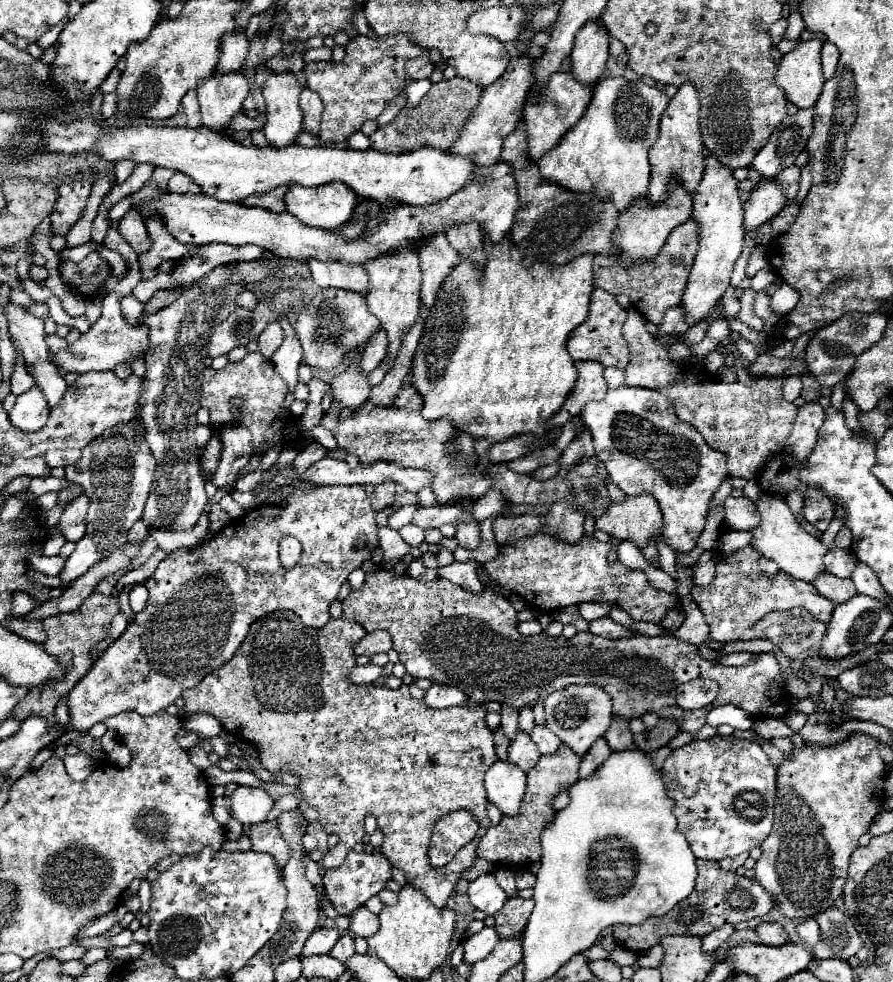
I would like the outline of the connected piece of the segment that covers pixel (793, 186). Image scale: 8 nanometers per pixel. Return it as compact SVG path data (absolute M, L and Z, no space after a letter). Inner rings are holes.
M791 165L789 169L783 169L775 177L775 183L781 187L781 191L785 191L785 205L789 205L791 201L795 201L795 195L799 189L799 169L795 165Z

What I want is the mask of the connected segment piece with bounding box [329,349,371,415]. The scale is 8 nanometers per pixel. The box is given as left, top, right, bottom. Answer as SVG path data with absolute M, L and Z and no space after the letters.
M357 349L355 361L343 373L335 375L335 379L331 383L335 401L331 405L329 415L337 415L339 409L343 409L343 407L355 407L357 409L369 397L371 385L369 385L367 377L363 377L359 371L359 353L361 353L361 349Z

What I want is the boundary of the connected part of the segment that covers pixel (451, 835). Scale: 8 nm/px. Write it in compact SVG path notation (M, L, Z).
M451 811L435 823L431 849L427 853L431 867L447 865L455 853L477 835L479 823L469 811Z

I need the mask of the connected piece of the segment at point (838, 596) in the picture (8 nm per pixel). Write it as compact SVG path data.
M823 573L819 575L813 585L817 587L817 591L827 597L829 601L833 601L835 605L841 605L845 603L847 599L851 599L853 595L857 595L857 589L853 587L853 581L851 579L839 579L831 573Z

